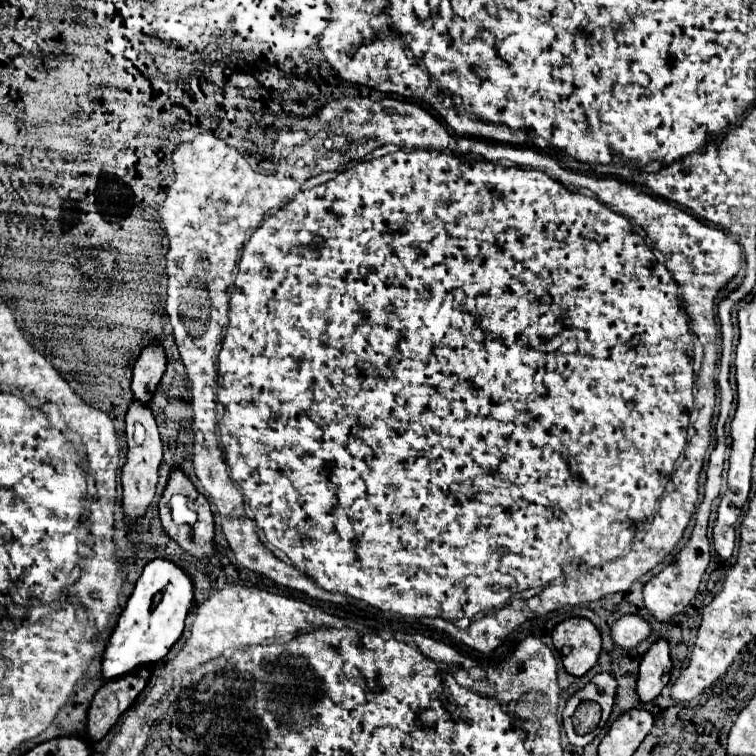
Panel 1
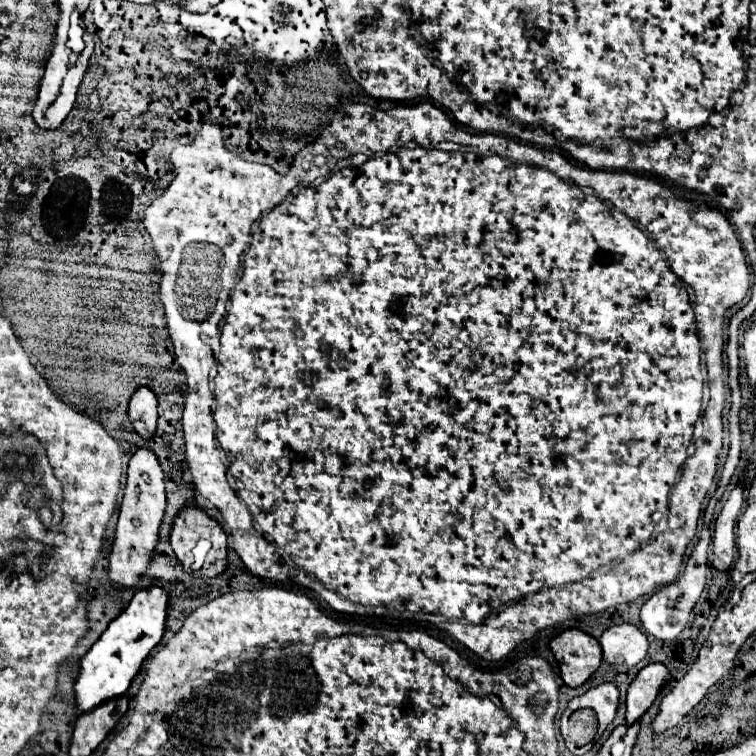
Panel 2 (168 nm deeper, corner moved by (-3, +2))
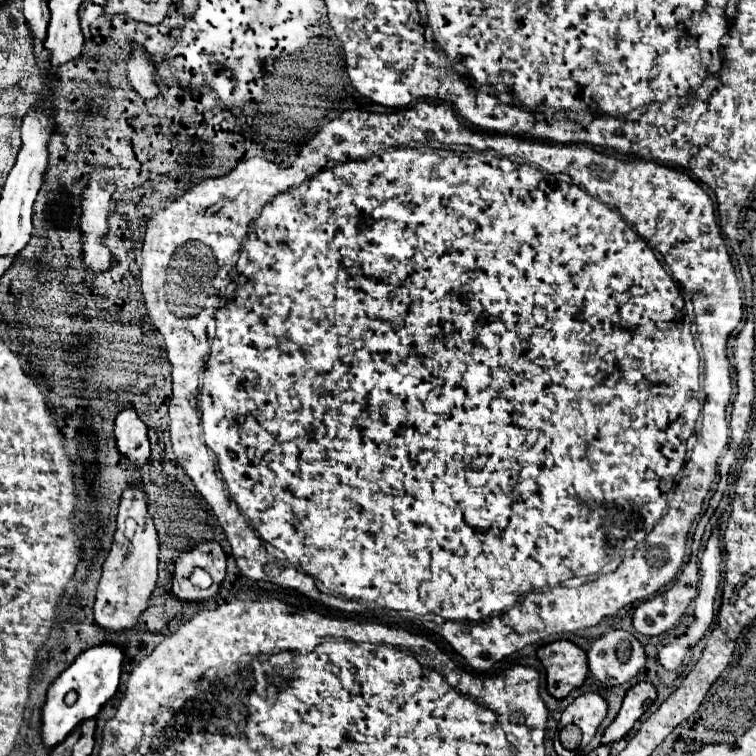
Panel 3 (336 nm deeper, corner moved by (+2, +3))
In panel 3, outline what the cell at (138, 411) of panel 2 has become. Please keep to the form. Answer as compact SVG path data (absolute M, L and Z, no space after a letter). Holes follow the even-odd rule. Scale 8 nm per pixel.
M132 406L124 408L116 418L114 428L116 448L118 452L130 462L132 468L142 468L150 458L150 442L148 442L148 428L138 418Z

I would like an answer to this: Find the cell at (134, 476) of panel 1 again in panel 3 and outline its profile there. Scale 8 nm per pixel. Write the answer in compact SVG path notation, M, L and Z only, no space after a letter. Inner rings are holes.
M130 486L120 500L118 530L114 534L114 542L108 552L108 558L104 560L104 566L102 566L102 578L100 578L98 594L94 602L96 624L104 632L132 630L138 624L142 612L150 604L150 596L156 588L156 578L158 578L158 534L148 514L146 494L138 486ZM126 518L134 518L138 524L136 534L130 540L124 536Z

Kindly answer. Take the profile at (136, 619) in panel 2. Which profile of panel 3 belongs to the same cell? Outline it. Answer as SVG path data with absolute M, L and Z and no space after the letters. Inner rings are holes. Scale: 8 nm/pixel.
M102 644L94 646L86 652L82 652L70 668L66 668L48 688L46 702L42 706L42 718L40 718L40 736L44 748L50 752L54 746L58 746L78 724L84 720L90 720L98 714L98 710L116 694L118 680L120 680L120 668L122 668L122 650L114 644ZM68 692L76 692L78 700L72 706L66 706L64 696Z

